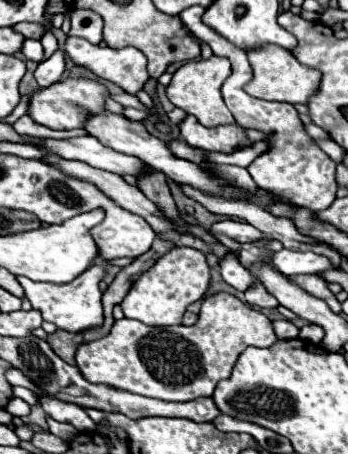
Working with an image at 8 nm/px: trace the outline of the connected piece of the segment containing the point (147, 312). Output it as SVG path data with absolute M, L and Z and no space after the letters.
M173 247L165 255L161 255L151 269L141 273L133 285L131 291L125 295L121 309L125 317L137 319L145 325L157 325L157 327L167 327L167 325L179 325L185 309L201 301L211 285L211 273L209 273L209 263L201 251L193 251L187 247Z

